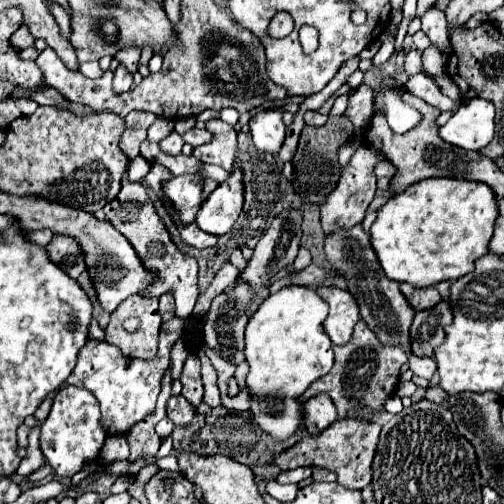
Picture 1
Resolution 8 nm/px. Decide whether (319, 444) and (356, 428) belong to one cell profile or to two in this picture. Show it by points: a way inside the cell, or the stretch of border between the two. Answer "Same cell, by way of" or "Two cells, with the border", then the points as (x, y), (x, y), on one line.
Same cell, by way of (338, 435)

